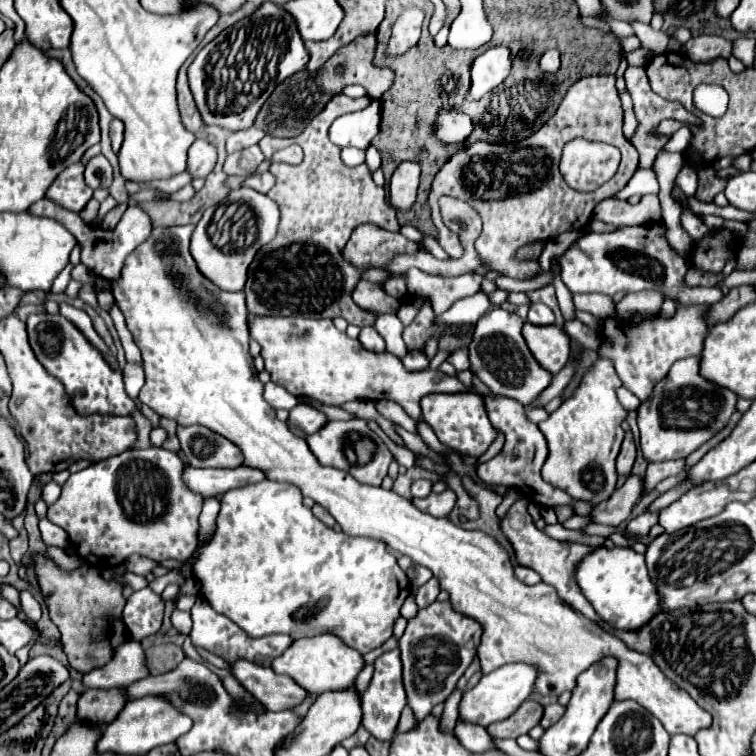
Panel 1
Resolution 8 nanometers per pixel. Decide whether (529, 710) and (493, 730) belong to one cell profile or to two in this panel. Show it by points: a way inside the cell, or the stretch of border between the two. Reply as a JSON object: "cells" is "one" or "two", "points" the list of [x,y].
{"cells":"one","points":[[523,713]]}

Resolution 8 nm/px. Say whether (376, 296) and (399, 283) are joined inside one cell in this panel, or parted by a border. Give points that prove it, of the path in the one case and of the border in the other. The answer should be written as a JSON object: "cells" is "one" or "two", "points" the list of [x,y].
{"cells":"two","points":[[382,284],[382,287],[389,295],[392,295],[393,297],[397,297],[397,299],[402,300]]}

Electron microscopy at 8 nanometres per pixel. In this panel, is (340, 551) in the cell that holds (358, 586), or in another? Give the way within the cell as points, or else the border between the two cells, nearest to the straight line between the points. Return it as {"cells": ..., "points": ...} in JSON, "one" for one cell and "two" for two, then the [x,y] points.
{"cells":"one","points":[[352,568]]}

